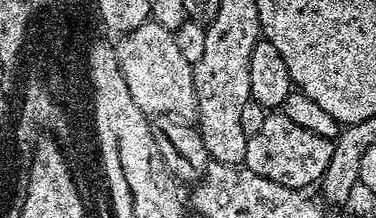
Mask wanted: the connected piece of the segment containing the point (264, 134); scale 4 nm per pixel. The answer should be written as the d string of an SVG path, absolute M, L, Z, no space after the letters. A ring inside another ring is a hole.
M280 112L266 113L259 132L248 135L245 165L248 170L258 176L267 176L267 180L275 180L275 184L283 184L292 190L304 191L305 186L320 183L327 172L327 164L331 164L333 142L323 136L315 136L315 132L307 132L300 124L287 120Z

